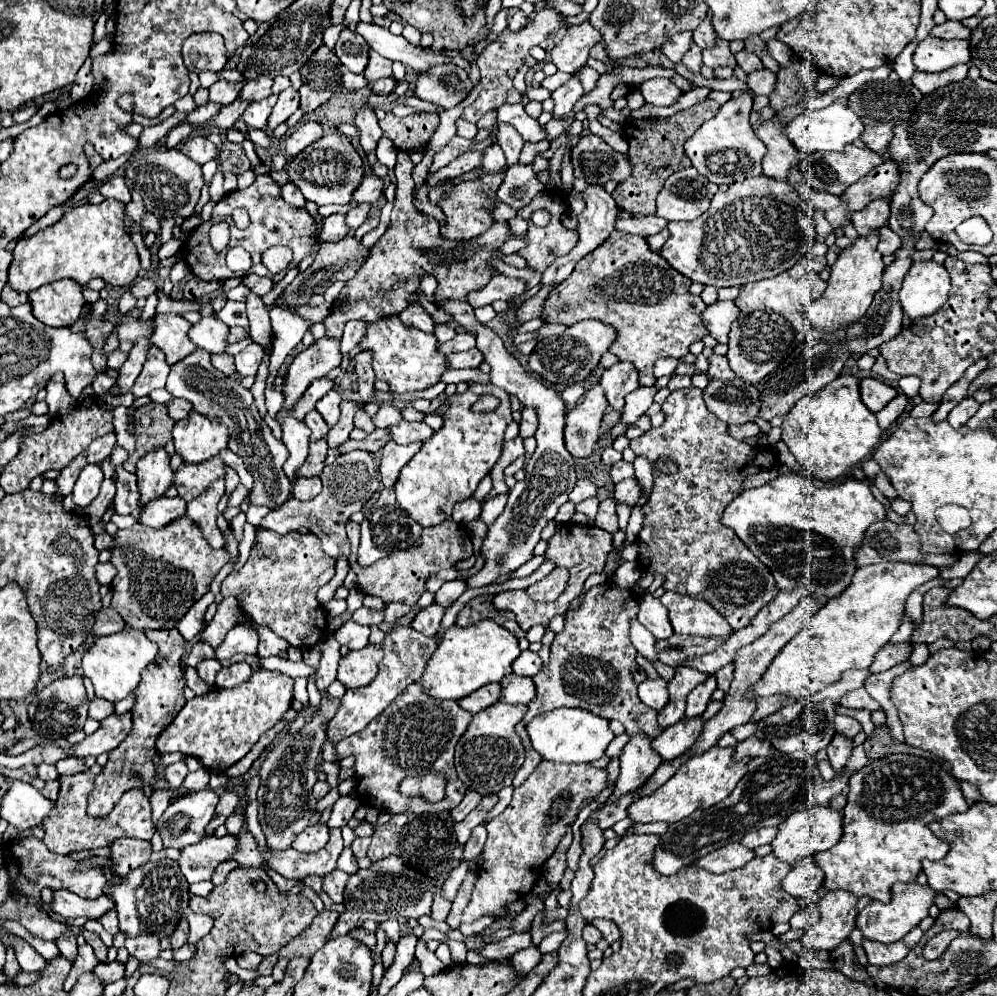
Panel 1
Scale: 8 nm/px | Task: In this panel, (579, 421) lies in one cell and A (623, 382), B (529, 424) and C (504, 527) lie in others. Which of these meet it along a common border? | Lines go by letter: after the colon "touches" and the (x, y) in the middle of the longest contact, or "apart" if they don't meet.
A: touches (604, 395)
B: apart
C: touches (564, 440)

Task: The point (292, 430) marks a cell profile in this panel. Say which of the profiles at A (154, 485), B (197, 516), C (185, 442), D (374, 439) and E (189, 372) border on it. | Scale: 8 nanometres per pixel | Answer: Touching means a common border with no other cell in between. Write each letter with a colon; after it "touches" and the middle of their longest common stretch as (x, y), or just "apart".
A: apart
B: apart
C: apart
D: apart
E: touches (285, 461)

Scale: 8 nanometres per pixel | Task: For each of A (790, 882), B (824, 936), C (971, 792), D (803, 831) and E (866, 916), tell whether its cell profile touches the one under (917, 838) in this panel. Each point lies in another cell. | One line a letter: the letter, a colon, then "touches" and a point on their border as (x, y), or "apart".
A: touches (820, 869)
B: touches (843, 889)
C: touches (962, 793)
D: touches (838, 840)
E: touches (891, 892)

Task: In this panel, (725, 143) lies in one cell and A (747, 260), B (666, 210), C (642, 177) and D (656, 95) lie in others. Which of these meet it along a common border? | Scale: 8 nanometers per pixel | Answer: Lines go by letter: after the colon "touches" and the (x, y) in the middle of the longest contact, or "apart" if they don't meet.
A: touches (744, 178)
B: touches (704, 176)
C: touches (694, 133)
D: apart

